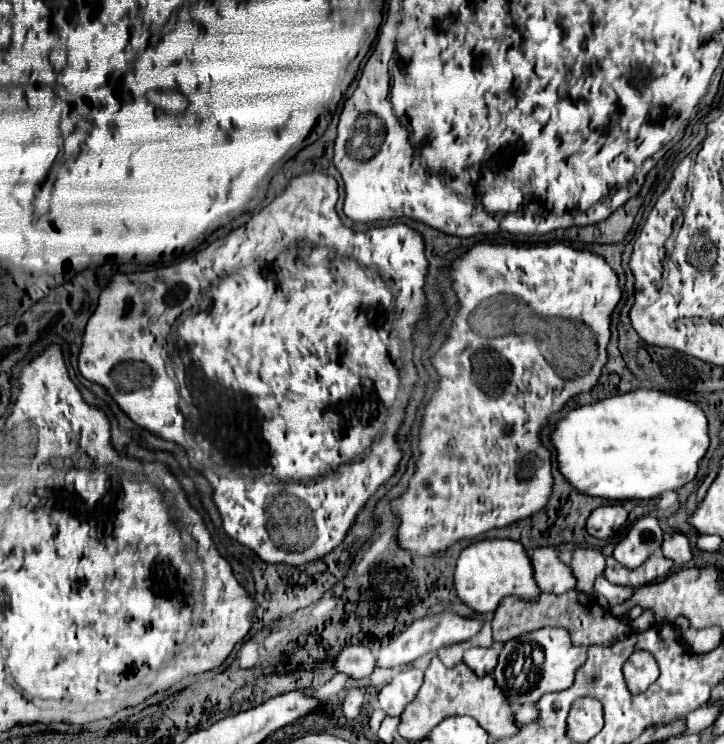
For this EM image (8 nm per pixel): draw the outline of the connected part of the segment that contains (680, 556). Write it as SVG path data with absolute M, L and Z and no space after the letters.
M673 534L671 538L665 538L663 542L663 556L667 556L669 560L673 560L677 566L687 564L693 558L693 550L691 550L691 542L685 534Z

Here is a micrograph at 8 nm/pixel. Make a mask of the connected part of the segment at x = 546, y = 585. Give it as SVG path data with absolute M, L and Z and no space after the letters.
M535 548L531 552L531 560L535 570L535 580L541 592L563 594L575 588L575 574L563 560L559 560L555 548Z

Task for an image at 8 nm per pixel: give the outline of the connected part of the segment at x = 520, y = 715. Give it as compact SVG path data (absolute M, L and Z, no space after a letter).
M535 702L523 704L523 706L515 708L513 712L515 712L515 720L517 720L517 722L531 722L531 720L535 720L535 716L537 716L537 714L535 714L535 712L537 712Z

